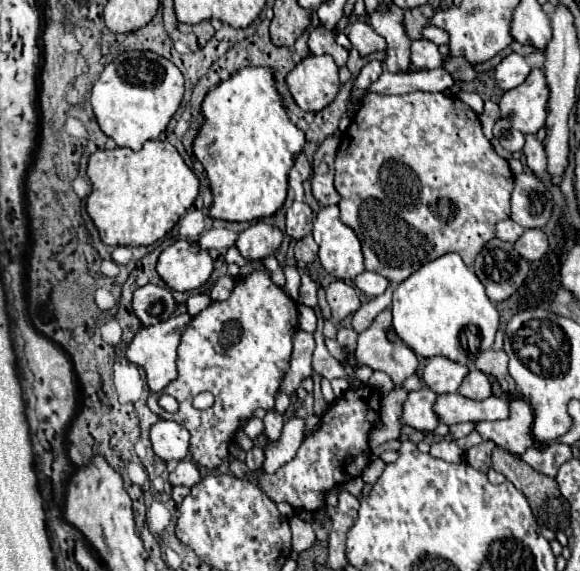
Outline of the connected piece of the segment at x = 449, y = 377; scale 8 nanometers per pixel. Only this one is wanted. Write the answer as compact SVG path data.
M431 357L423 369L423 381L435 393L455 393L461 381L467 377L467 365L451 361L447 357Z

